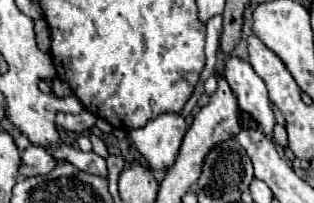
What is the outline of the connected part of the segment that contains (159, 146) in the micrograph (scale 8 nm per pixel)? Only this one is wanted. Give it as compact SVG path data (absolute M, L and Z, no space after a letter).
M161 113L143 129L131 129L127 135L149 167L167 169L173 165L187 129L189 123L181 113Z

